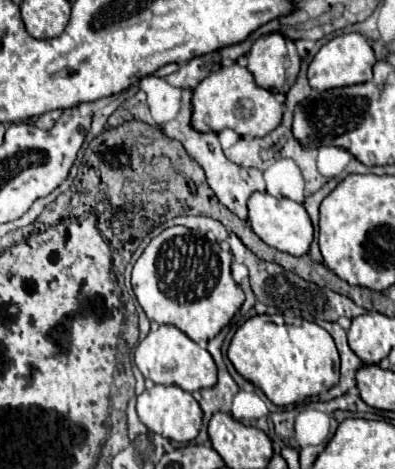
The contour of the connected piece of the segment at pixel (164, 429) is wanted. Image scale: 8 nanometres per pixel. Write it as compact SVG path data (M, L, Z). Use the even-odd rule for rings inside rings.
M153 386L151 390L145 390L137 396L137 414L139 420L149 428L149 432L161 434L163 438L177 442L191 442L201 428L203 418L197 400L179 386Z

